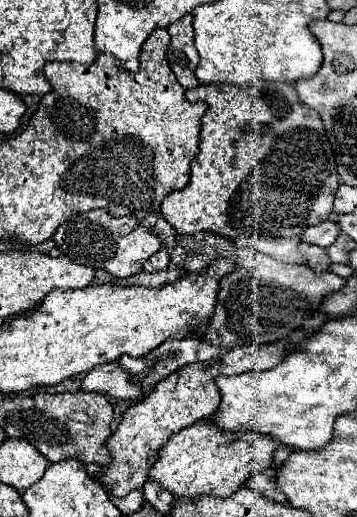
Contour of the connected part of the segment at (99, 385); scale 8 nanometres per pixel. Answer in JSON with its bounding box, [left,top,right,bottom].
[81,363,143,399]

